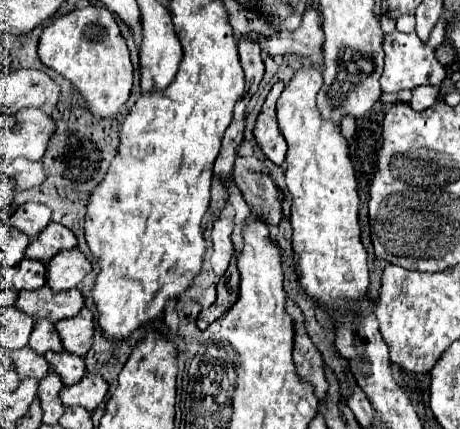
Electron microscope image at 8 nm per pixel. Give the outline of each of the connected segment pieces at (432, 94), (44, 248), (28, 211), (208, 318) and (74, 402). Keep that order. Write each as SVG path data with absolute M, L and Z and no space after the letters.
M419 86L419 88L413 88L413 98L411 98L409 104L411 104L413 110L425 110L425 108L435 104L437 94L439 94L439 86Z
M51 222L35 240L31 240L25 256L31 258L31 260L49 262L57 252L69 250L69 248L75 248L75 246L77 246L75 234L69 228Z
M37 202L21 204L9 218L9 224L25 232L29 238L35 238L49 222L51 222L51 210Z
M229 266L227 274L217 284L217 300L207 310L201 310L201 314L197 318L199 330L205 330L213 320L219 320L235 304L235 300L237 300L235 286L237 286L237 266Z
M83 376L77 384L63 388L59 398L65 408L81 406L87 412L93 412L107 394L107 382L101 376Z

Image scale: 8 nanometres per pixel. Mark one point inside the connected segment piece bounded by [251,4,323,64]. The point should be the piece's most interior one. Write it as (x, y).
(307, 40)

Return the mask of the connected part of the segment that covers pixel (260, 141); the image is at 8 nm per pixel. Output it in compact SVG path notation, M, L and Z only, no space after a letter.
M277 82L273 84L271 92L267 94L267 100L257 116L257 124L255 124L255 142L257 146L263 150L263 154L277 166L283 164L285 160L285 152L287 152L287 142L283 138L283 134L279 132L277 126L277 118L275 118L275 106L277 106L277 98L281 96L285 84Z

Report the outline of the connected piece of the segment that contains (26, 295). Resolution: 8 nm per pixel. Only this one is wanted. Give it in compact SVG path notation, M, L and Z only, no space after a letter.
M43 286L33 292L21 290L17 298L17 308L35 320L45 318L45 320L57 322L63 318L77 316L79 310L83 308L83 296L77 288L51 292L51 288Z

